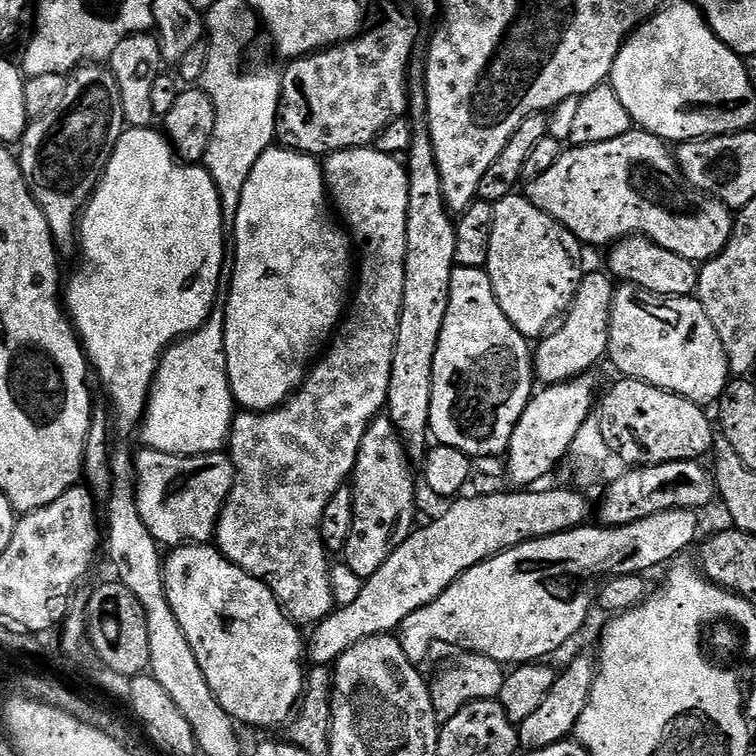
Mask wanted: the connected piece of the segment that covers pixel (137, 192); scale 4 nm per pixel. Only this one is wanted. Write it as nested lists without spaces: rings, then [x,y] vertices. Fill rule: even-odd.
[[[126,130],[120,136],[120,141],[114,146],[110,163],[104,168],[95,192],[88,200],[88,205],[78,221],[78,257],[80,265],[72,277],[67,277],[66,287],[62,292],[62,304],[66,315],[83,347],[89,365],[94,369],[94,376],[104,383],[108,391],[107,403],[110,405],[110,416],[114,428],[120,432],[132,432],[141,427],[144,410],[148,407],[148,393],[152,391],[152,381],[160,365],[160,358],[177,340],[183,340],[191,332],[197,332],[208,322],[212,307],[218,302],[216,296],[220,292],[220,282],[223,277],[224,228],[222,206],[219,202],[218,190],[207,169],[203,166],[193,166],[181,163],[167,135],[157,130]]]

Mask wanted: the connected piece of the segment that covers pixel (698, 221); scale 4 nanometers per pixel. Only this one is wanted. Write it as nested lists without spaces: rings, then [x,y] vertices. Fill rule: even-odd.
[[[633,130],[610,142],[581,144],[561,151],[558,162],[526,189],[529,202],[554,218],[570,234],[579,238],[581,245],[611,246],[629,236],[644,236],[658,246],[693,262],[712,260],[726,246],[732,233],[733,213],[721,200],[705,196],[686,183],[676,167],[673,149],[654,134]]]

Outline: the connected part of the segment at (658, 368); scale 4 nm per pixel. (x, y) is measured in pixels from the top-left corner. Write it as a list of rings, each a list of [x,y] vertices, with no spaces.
[[[621,283],[612,293],[607,359],[612,360],[621,377],[641,380],[701,406],[715,405],[730,379],[722,338],[718,338],[718,330],[714,330],[710,318],[706,318],[706,310],[702,310],[699,299],[692,296],[655,296],[653,292],[626,283]]]

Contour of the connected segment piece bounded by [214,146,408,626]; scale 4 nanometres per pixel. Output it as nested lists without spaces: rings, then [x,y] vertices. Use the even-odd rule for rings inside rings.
[[[369,146],[366,148],[351,148],[345,152],[330,152],[323,161],[322,167],[324,169],[324,186],[328,190],[331,203],[334,205],[343,227],[347,229],[351,239],[358,245],[358,279],[354,284],[354,295],[351,297],[350,307],[347,309],[346,315],[338,329],[338,335],[331,341],[327,351],[313,363],[300,391],[291,400],[281,404],[280,407],[272,412],[249,412],[244,410],[233,419],[232,430],[228,433],[226,451],[232,457],[232,465],[236,468],[236,481],[230,490],[228,501],[220,515],[220,521],[216,524],[216,535],[214,537],[215,547],[219,548],[225,558],[230,562],[234,562],[242,570],[246,570],[254,578],[262,580],[264,585],[276,595],[276,601],[283,608],[288,619],[300,626],[322,621],[334,611],[332,580],[328,577],[328,559],[330,559],[330,556],[320,537],[322,510],[326,510],[326,502],[330,502],[330,498],[334,498],[337,490],[345,487],[346,481],[351,477],[352,471],[355,470],[358,450],[362,446],[362,438],[366,434],[368,423],[375,420],[377,416],[385,411],[388,402],[388,391],[390,390],[390,370],[392,369],[394,350],[396,349],[396,335],[400,325],[402,298],[406,290],[408,174],[405,165],[397,157],[388,156],[381,152],[379,147]]]

